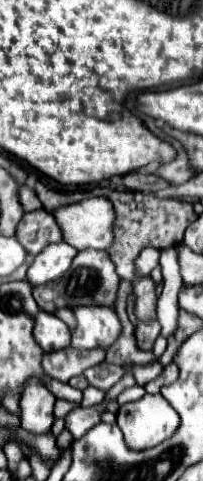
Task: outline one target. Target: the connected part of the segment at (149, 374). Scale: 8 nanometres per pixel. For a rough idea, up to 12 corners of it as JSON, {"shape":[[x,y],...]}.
{"shape":[[159,361],[149,365],[133,365],[129,373],[137,385],[153,381],[163,365]]}

